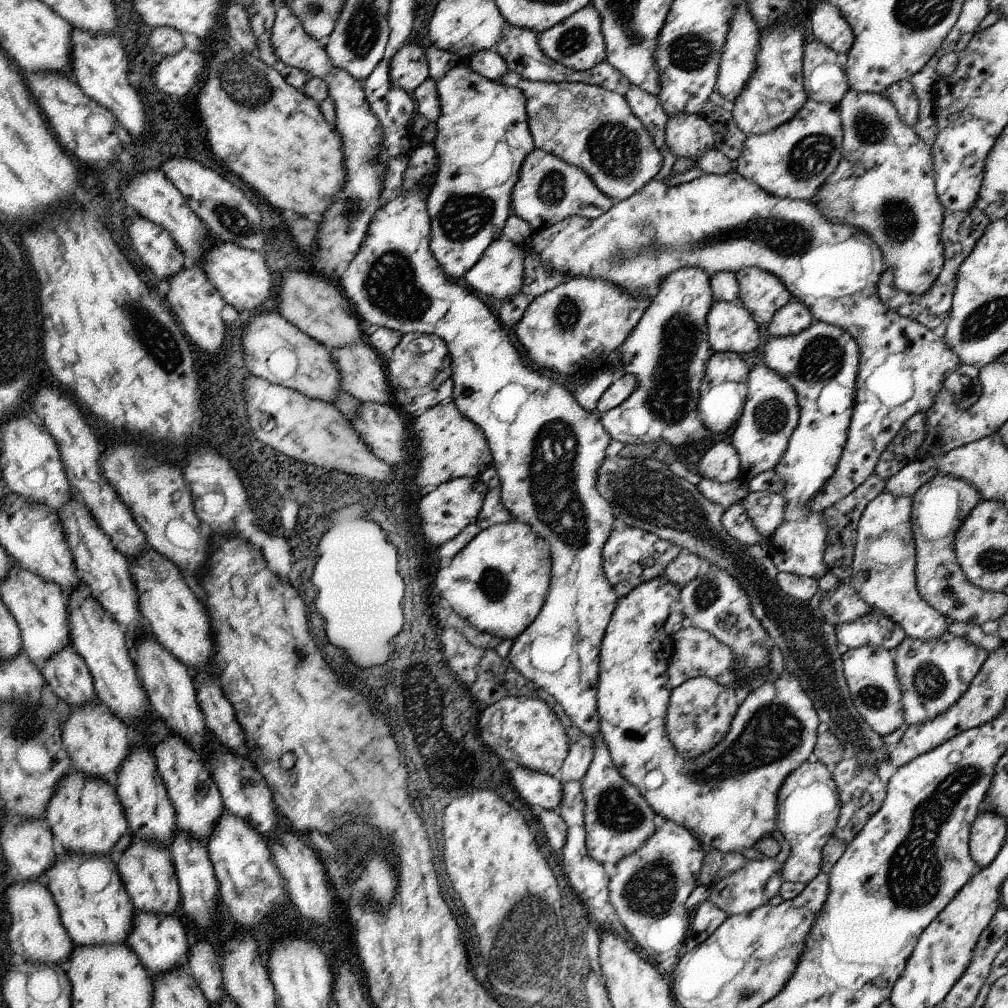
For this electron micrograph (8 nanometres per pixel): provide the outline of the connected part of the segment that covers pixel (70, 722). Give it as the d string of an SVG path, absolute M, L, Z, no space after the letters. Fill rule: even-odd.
M85 704L83 708L69 708L69 716L61 726L61 740L65 740L65 752L69 752L73 760L73 768L77 774L83 774L91 780L107 782L109 772L119 772L123 762L131 752L129 740L129 726L121 722L115 714L111 714L109 706L99 704Z

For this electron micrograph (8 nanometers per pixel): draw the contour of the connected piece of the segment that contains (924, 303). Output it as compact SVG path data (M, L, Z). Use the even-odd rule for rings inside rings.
M969 208L967 212L947 212L943 210L943 226L941 226L941 244L943 244L943 270L937 276L937 280L933 280L933 286L929 286L927 294L921 296L909 296L899 292L897 288L893 288L893 274L891 268L883 274L883 280L879 282L879 298L881 302L893 310L895 314L899 314L901 318L909 318L919 322L921 326L925 326L927 330L941 330L943 324L949 318L949 308L951 308L951 300L953 300L953 290L955 290L955 272L961 266L961 262L969 256L969 252L973 250L975 242L981 238L983 230L987 228L991 220L987 220L987 216L983 212L979 212L979 208Z

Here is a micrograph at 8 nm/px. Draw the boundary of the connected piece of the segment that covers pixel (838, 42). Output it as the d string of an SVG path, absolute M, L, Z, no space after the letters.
M829 2L817 4L809 22L815 42L829 46L833 52L843 56L847 56L847 52L853 50L855 44L853 28L849 26L849 22L845 22L845 16L837 6Z

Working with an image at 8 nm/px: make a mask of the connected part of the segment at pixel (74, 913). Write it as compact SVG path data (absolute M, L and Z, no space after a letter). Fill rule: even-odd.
M57 852L53 868L49 868L49 872L43 876L43 884L53 894L53 900L61 912L61 924L65 926L69 938L73 940L73 946L123 944L133 930L133 916L131 914L135 912L135 906L133 906L133 900L129 898L129 892L121 880L121 874L113 866L111 856L97 856L97 858L101 858L111 868L111 882L97 894L85 892L77 884L75 872L87 860L87 856L83 856L83 854L73 856L73 854Z

